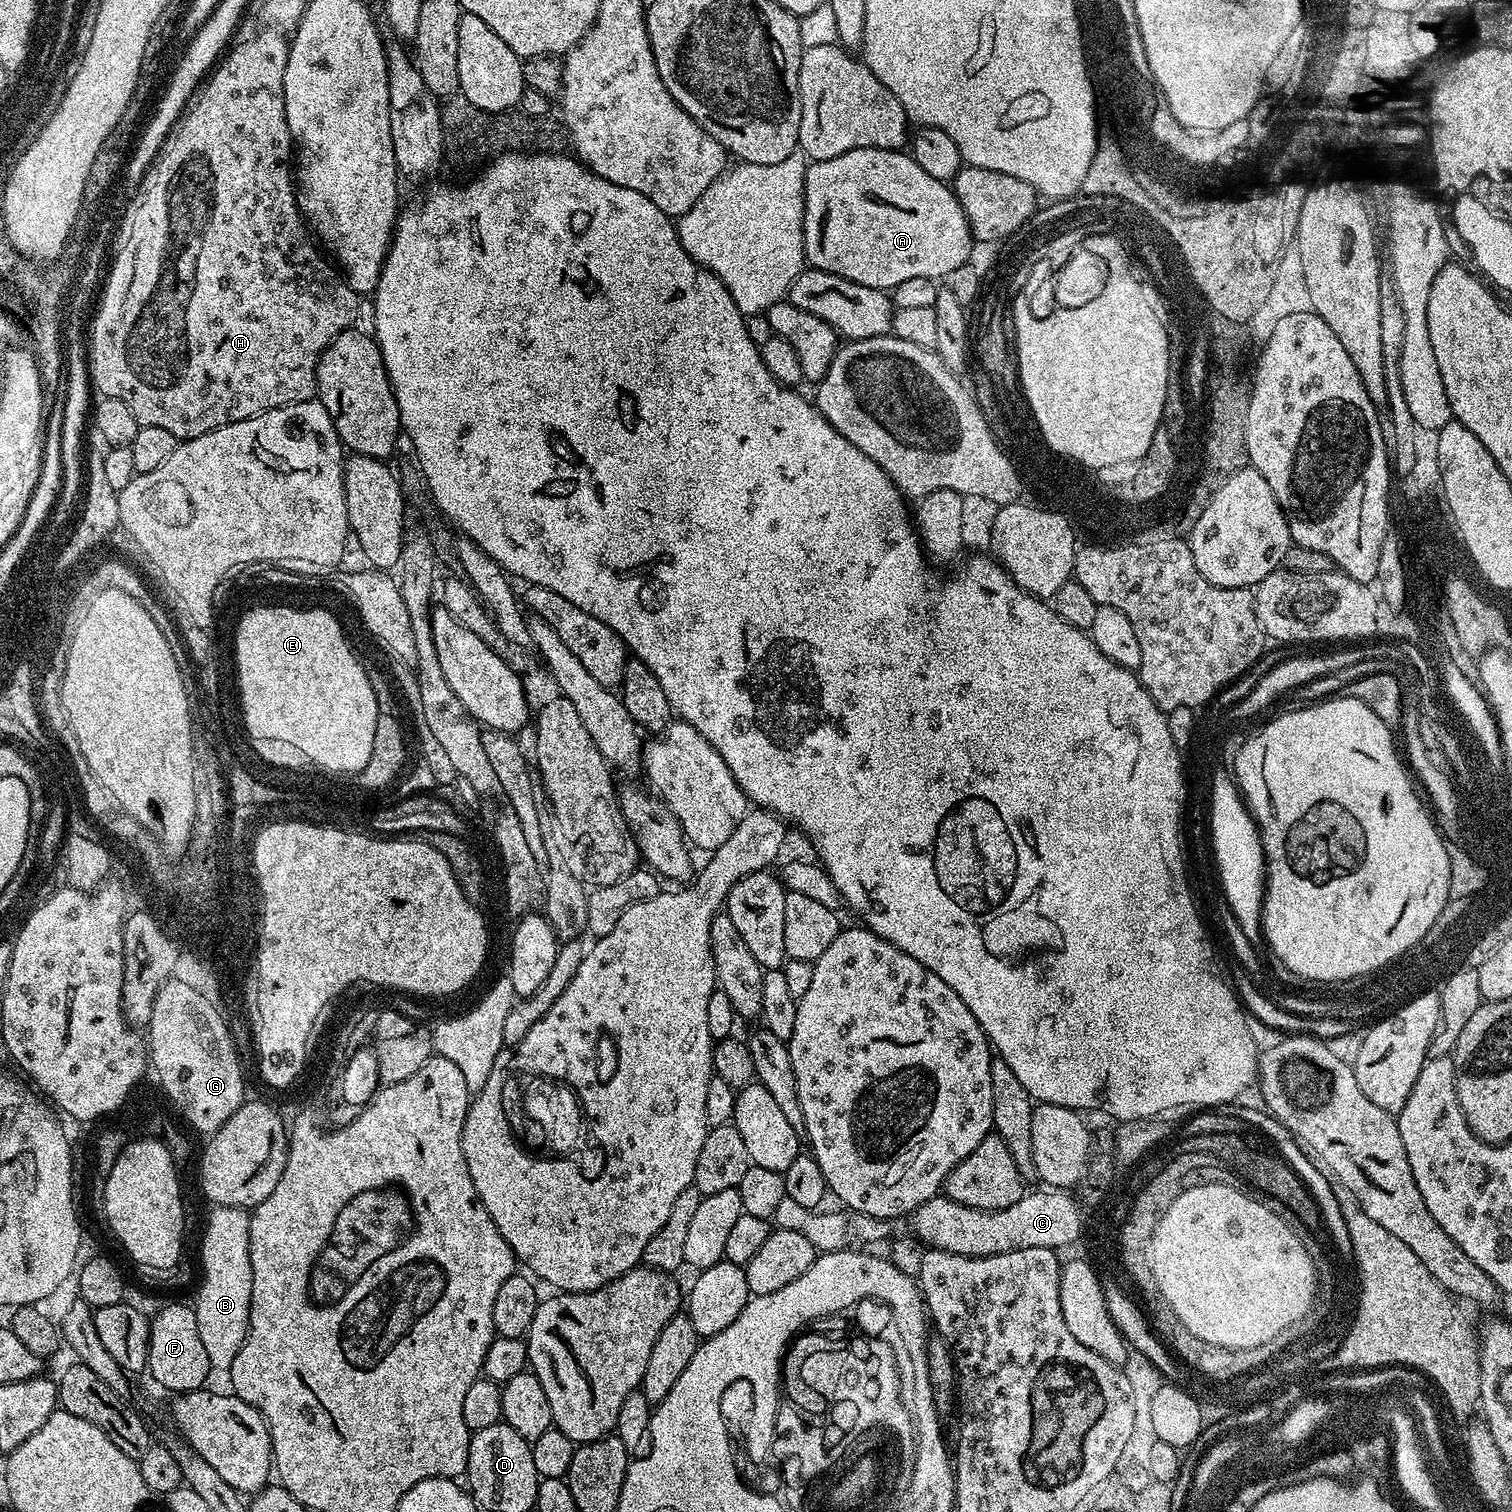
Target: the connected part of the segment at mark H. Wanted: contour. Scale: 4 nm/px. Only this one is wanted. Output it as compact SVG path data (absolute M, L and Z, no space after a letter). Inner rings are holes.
M268 31L272 32L260 32L241 44L231 45L232 53L228 52L211 69L210 75L203 81L194 99L166 134L140 184L131 193L124 215L120 218L118 231L114 236L116 257L111 257L110 267L102 284L104 297L100 300L100 309L97 310L96 317L92 316L90 320L87 367L95 391L97 388L101 397L124 402L141 428L158 426L162 430L170 430L177 442L193 440L202 434L210 434L210 430L218 430L227 424L254 418L258 414L287 404L313 399L316 396L318 358L333 338L345 328L353 327L360 316L361 293L353 290L343 275L329 263L325 253L314 243L300 210L292 165L294 141L290 134L290 126L286 122L284 101L289 41L285 37L283 40L279 31Z

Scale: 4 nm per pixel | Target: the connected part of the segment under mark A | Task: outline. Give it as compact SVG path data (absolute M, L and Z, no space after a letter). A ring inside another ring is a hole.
M863 148L862 150L850 150L838 158L829 160L811 161L806 170L804 182L804 259L809 265L818 270L826 270L830 274L838 274L842 278L850 278L850 282L858 282L862 286L870 286L881 290L891 290L898 286L898 282L906 282L906 278L946 278L958 266L969 263L968 247L973 247L972 232L968 229L968 219L958 202L956 193L945 181L938 178L930 178L918 162L912 160L907 151L882 150L881 148Z

